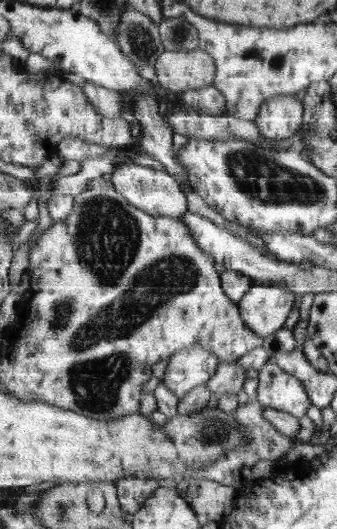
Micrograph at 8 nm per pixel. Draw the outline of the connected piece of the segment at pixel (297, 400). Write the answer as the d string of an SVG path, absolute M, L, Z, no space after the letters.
M268 359L265 366L259 371L257 400L267 408L274 408L288 412L297 418L305 416L313 401L306 391L306 385L288 372L285 372L274 360Z

